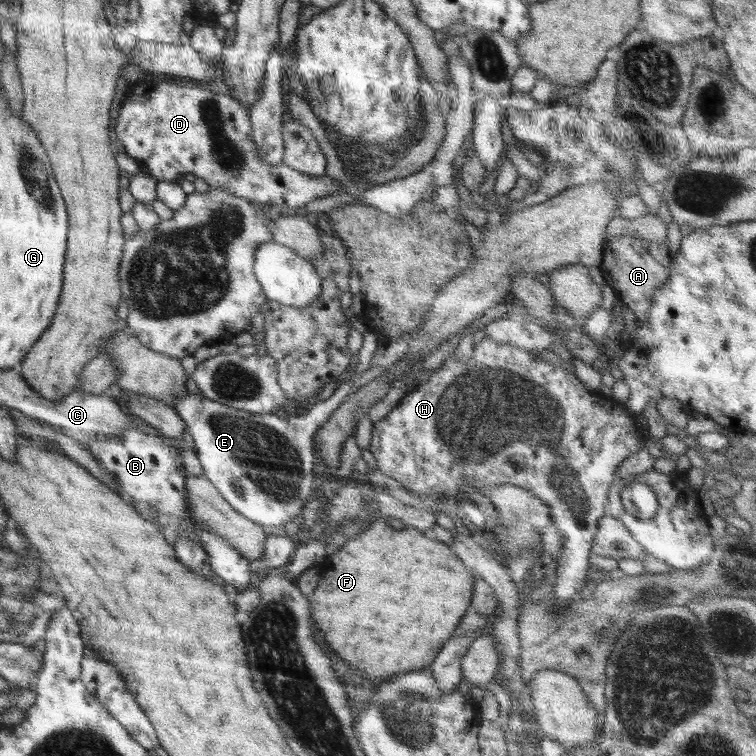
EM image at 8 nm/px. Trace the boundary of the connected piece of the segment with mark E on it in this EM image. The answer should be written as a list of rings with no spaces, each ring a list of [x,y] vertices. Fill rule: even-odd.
[[[354,377],[350,380],[342,381],[340,385],[336,388],[334,393],[326,400],[313,401],[313,403],[301,413],[294,413],[294,415],[286,417],[279,417],[272,413],[250,413],[242,409],[234,409],[232,407],[220,404],[220,402],[214,402],[210,398],[202,394],[186,394],[182,398],[176,398],[174,402],[174,410],[178,413],[178,416],[184,420],[186,423],[186,430],[192,435],[193,442],[195,444],[196,451],[198,450],[197,458],[200,460],[200,463],[204,469],[204,476],[212,482],[212,485],[218,489],[218,492],[226,499],[226,502],[232,506],[232,508],[238,511],[240,514],[244,515],[245,518],[252,520],[252,522],[264,525],[264,526],[273,526],[276,528],[281,528],[284,524],[289,523],[296,518],[297,516],[302,516],[303,507],[306,502],[309,500],[310,494],[314,489],[314,457],[315,451],[313,448],[313,438],[316,434],[316,431],[320,430],[320,426],[324,425],[328,421],[328,417],[332,414],[332,411],[346,399],[346,397],[355,390],[354,387]]]

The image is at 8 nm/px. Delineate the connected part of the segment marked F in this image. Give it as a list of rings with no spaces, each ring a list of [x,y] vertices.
[[[378,518],[366,531],[327,558],[309,604],[324,642],[350,668],[358,670],[378,686],[398,674],[432,665],[444,643],[452,638],[456,627],[470,610],[476,576],[446,544],[430,540],[413,527],[397,531],[386,520]]]

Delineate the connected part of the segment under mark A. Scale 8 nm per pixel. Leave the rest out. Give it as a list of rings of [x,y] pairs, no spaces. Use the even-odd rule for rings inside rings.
[[[615,235],[610,240],[605,240],[603,257],[599,265],[601,274],[605,282],[613,290],[613,294],[634,314],[639,320],[648,318],[650,302],[660,288],[662,282],[668,282],[668,268],[660,265],[647,249],[641,245],[641,240],[628,235]]]

